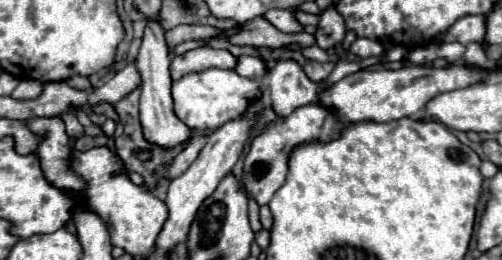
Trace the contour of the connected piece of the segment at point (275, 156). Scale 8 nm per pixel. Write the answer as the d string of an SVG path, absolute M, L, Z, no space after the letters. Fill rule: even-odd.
M310 103L304 107L294 109L288 117L278 117L272 123L264 127L260 135L256 135L250 143L250 151L244 157L244 167L242 167L242 191L248 193L250 197L256 199L258 205L266 205L276 189L280 189L286 181L288 173L288 155L294 147L300 143L320 139L320 141L332 141L338 137L338 133L346 127L346 123L338 121L336 115L330 109L324 109L318 103Z

